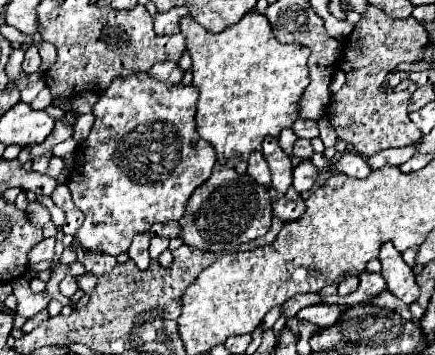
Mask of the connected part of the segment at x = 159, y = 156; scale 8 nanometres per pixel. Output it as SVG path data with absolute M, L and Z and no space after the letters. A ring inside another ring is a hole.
M137 74L137 78L129 80L117 78L99 96L93 106L95 124L89 138L77 148L67 184L75 206L85 214L85 222L77 230L79 244L85 250L117 256L129 250L129 242L135 234L149 232L153 224L173 222L183 216L189 196L211 176L215 164L213 148L201 140L195 130L195 106L197 90L193 90L193 86L161 84L147 74Z

